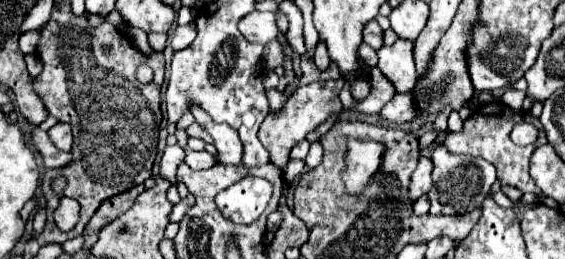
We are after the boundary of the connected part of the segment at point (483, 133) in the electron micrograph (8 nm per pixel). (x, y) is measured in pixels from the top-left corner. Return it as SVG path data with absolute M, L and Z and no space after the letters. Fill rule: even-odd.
M490 101L486 105L480 105L466 121L464 121L464 127L462 131L450 131L446 137L444 137L444 145L448 151L452 153L464 153L464 155L472 155L472 157L482 157L484 161L492 163L496 169L498 169L498 179L502 181L502 185L512 185L512 187L518 187L522 193L540 193L540 189L536 187L534 179L530 177L528 173L528 163L530 163L530 157L532 153L536 151L536 147L544 145L548 139L546 139L546 131L542 127L542 123L532 117L530 111L512 111L508 105L504 103L498 103L498 101ZM520 121L528 121L532 125L538 127L540 131L540 137L536 143L528 145L528 147L518 147L512 143L510 139L510 131L516 123Z

